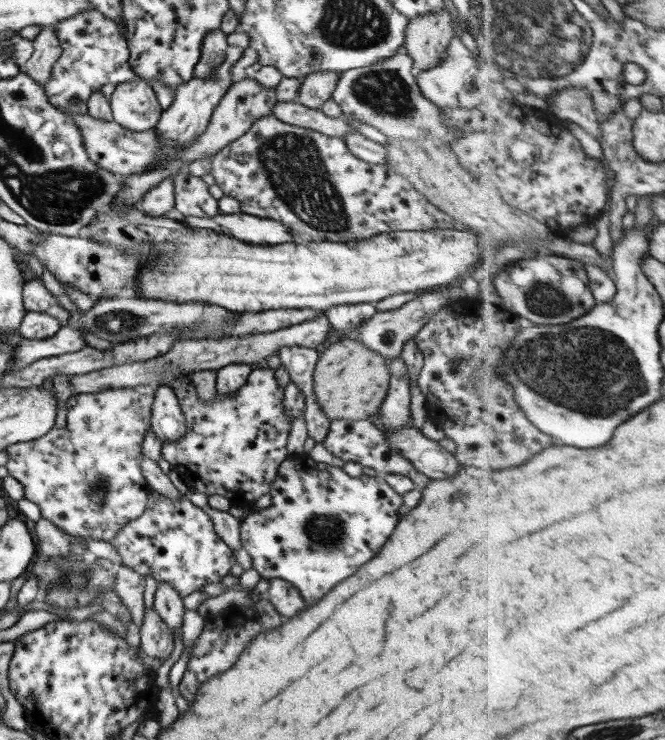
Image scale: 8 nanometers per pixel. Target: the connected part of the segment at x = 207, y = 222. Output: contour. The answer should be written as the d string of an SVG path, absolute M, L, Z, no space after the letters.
M246 213L218 214L213 217L196 217L184 215L181 219L190 228L208 228L220 234L228 234L230 238L258 244L258 246L274 246L294 242L292 232L284 224L268 218L260 218Z

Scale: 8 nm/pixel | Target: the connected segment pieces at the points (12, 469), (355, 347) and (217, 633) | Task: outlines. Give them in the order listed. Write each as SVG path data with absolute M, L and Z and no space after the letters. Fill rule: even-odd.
M154 385L112 388L98 393L70 396L68 422L63 428L52 427L41 438L8 446L6 468L24 487L24 497L34 502L42 517L66 534L110 541L120 528L137 520L148 504L149 484L142 474L142 444L151 428Z
M354 338L330 341L320 350L313 372L315 396L321 410L332 420L366 420L379 412L389 390L389 362L380 353Z
M263 595L260 601L250 607L228 606L217 614L206 616L204 629L193 643L190 661L187 663L180 684L178 684L179 693L188 703L194 702L196 692L207 682L208 678L216 676L216 674L224 674L224 670L232 668L244 652L244 648L248 646L248 642L252 642L252 638L256 638L264 630L278 628L284 619L269 601L267 595Z

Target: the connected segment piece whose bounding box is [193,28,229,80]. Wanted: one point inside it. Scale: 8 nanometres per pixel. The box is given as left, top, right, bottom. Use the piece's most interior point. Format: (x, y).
(214, 46)

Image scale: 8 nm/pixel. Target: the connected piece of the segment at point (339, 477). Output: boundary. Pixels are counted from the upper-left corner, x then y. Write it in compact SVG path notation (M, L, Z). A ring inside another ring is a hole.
M307 454L287 458L278 466L270 494L271 504L267 508L250 513L241 522L242 547L250 554L252 566L261 578L284 579L300 591L308 606L316 604L339 582L377 556L396 530L400 521L398 508L403 504L403 495L396 493L383 475L373 477L362 473L359 477L352 477L343 467L314 461Z

